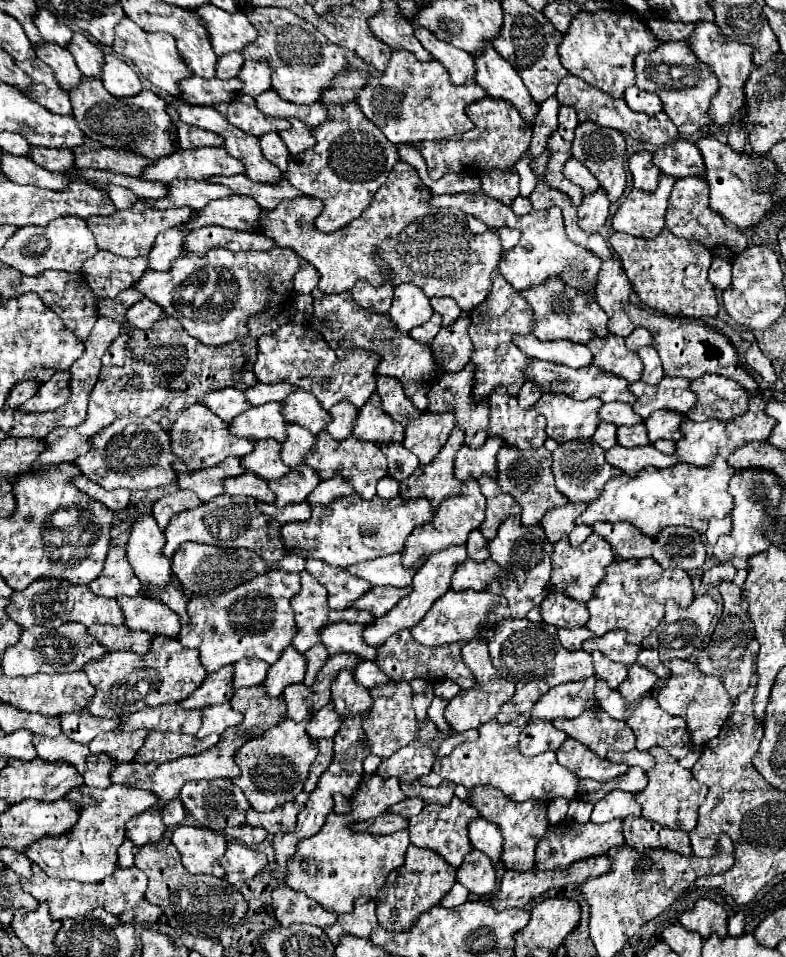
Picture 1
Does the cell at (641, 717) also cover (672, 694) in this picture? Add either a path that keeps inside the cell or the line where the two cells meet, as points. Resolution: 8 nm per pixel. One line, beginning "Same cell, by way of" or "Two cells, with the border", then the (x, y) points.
Two cells, with the border (656, 699), (659, 707), (665, 713), (668, 713), (668, 716), (682, 717), (684, 719), (693, 747)

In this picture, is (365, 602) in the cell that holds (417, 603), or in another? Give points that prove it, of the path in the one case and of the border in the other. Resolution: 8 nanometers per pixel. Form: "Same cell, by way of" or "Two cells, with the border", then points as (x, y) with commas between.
Two cells, with the border (376, 618), (391, 612), (391, 609), (394, 609), (395, 605), (398, 605), (399, 601), (403, 600), (403, 597), (410, 596), (412, 585)

